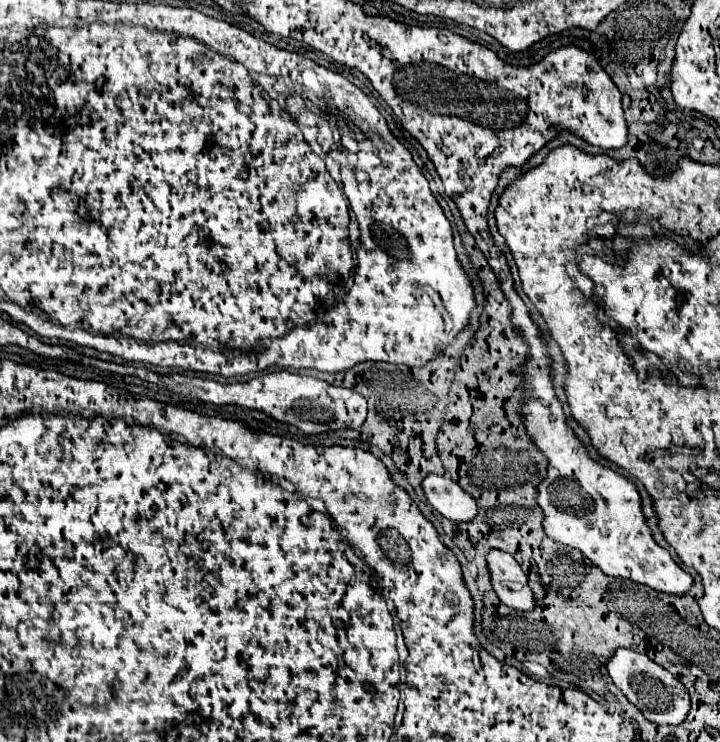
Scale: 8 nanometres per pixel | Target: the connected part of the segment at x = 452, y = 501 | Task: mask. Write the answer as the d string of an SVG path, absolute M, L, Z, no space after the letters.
M427 475L421 487L433 509L445 519L471 521L477 515L477 503L455 481L441 475Z

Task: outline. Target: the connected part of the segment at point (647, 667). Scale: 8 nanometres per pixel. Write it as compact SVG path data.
M617 649L613 657L607 661L607 671L613 683L621 689L621 693L649 719L657 725L679 725L683 723L689 711L689 693L677 677L673 677L667 669L651 661L647 655L631 651L631 649Z

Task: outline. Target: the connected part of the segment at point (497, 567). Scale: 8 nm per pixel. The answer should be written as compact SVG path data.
M489 549L485 561L499 601L521 611L533 609L533 593L527 585L527 575L519 569L519 563L501 549Z

